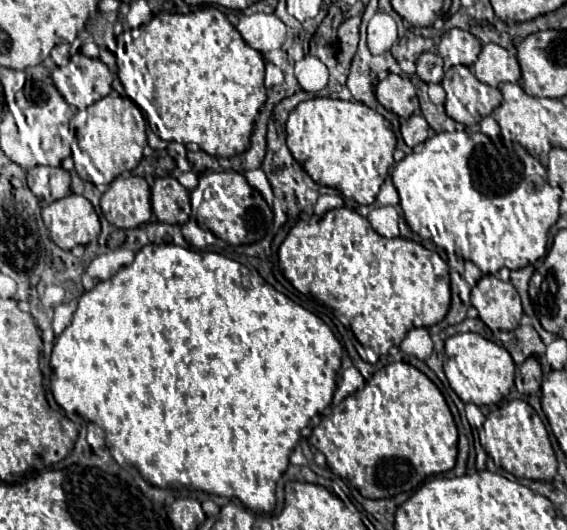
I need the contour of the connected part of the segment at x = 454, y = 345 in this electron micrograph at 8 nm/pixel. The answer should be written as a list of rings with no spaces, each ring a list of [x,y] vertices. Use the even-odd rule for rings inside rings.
[[[456,333],[446,339],[444,345],[444,373],[450,387],[464,403],[474,405],[494,405],[508,397],[510,387],[514,385],[516,365],[504,347],[484,339],[478,333]]]

